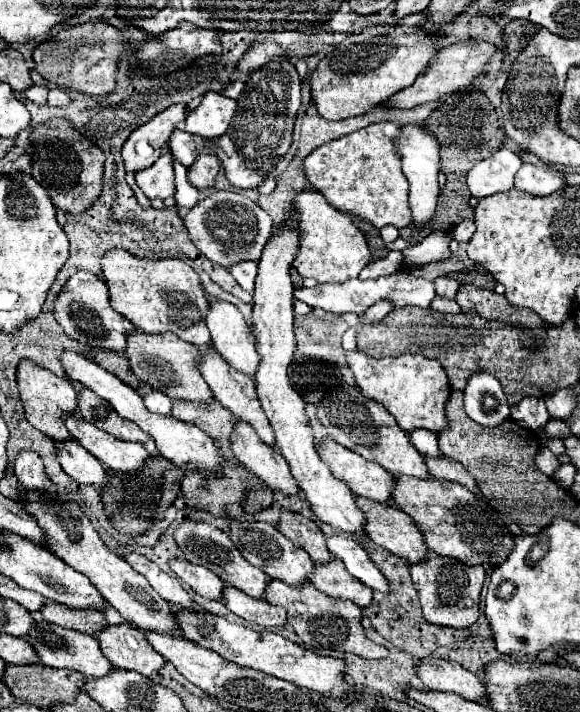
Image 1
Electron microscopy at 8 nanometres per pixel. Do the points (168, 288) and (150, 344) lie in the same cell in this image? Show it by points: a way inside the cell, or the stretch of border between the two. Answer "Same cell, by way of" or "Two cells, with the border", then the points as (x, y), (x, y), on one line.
Two cells, with the border (138, 330), (153, 335), (171, 332), (183, 339), (183, 341), (188, 341), (202, 350)

